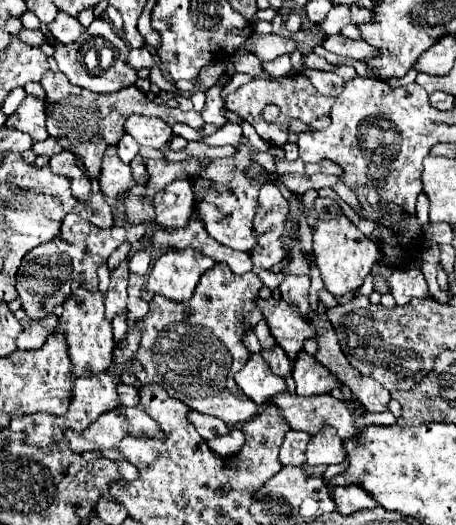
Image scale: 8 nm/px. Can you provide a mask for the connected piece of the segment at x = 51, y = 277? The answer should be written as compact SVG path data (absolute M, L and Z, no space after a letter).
M66 214L64 222L62 222L62 232L58 238L44 242L40 246L36 246L34 250L30 250L24 260L22 266L18 270L18 282L16 282L16 290L18 296L22 300L22 308L26 310L28 318L44 318L50 312L54 312L56 306L60 306L76 288L86 288L96 292L98 290L98 276L96 270L102 262L108 260L108 256L122 244L122 242L138 242L148 234L150 228L150 220L142 220L142 224L138 226L130 226L130 228L98 228L94 224L90 224L88 220L80 218L78 214Z

